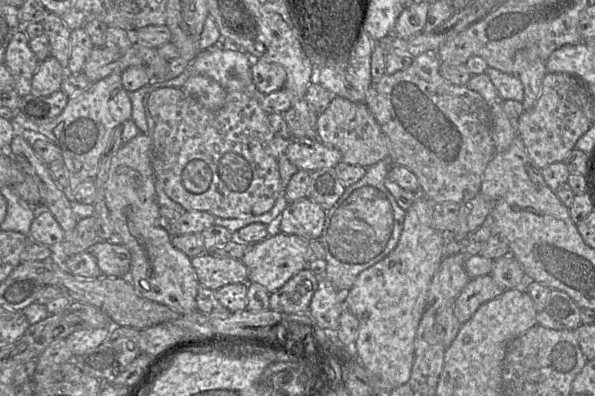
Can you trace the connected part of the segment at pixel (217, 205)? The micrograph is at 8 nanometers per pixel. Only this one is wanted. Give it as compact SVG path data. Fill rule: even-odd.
M162 87L154 89L145 96L144 106L148 125L147 134L152 140L151 166L155 178L156 191L163 190L185 212L207 212L216 218L253 217L271 210L280 192L280 175L277 160L269 152L269 143L274 134L268 122L267 113L261 108L254 97L244 91L228 91L223 107L213 111L202 106L180 87Z

